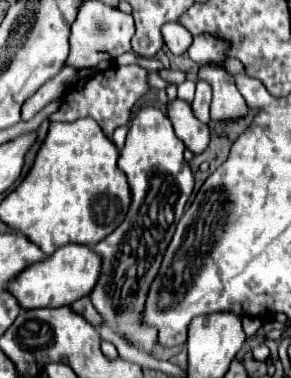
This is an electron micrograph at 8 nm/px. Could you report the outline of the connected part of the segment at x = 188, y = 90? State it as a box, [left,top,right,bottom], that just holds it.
[177,80,196,103]

